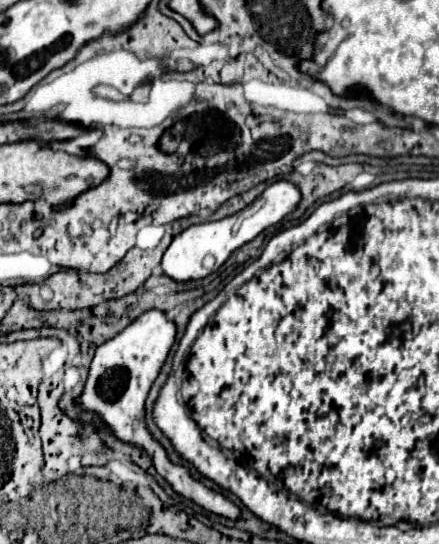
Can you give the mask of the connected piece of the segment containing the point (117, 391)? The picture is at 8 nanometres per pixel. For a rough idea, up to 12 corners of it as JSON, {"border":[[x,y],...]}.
{"border":[[152,309],[96,349],[74,399],[142,449],[176,493],[238,519],[222,493],[172,465],[144,401],[176,327]]}

